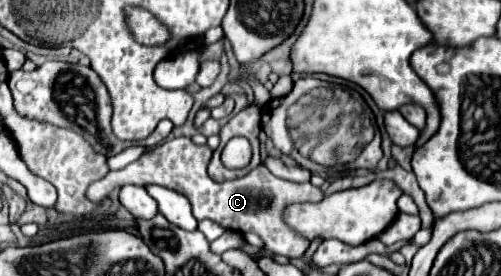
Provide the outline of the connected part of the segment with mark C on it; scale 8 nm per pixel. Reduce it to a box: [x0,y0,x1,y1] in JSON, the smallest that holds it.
[86,138,324,258]

